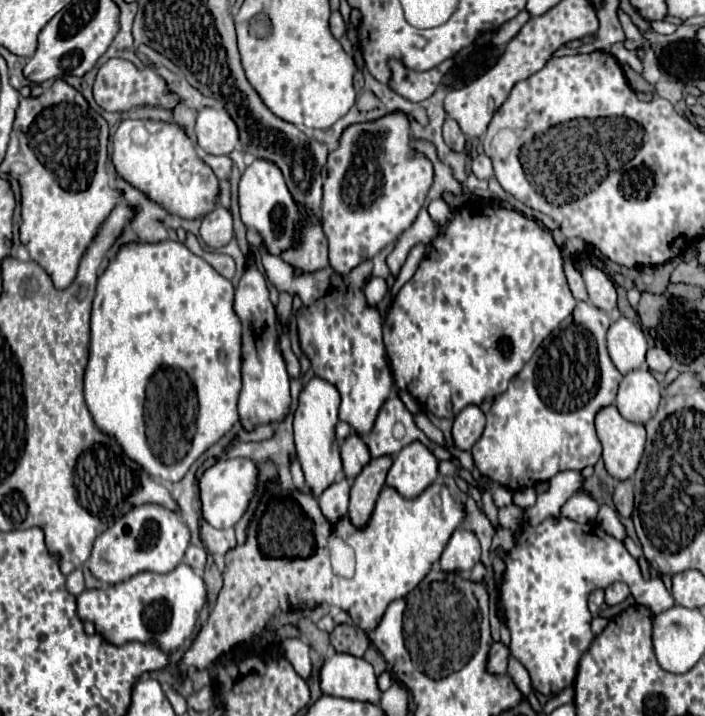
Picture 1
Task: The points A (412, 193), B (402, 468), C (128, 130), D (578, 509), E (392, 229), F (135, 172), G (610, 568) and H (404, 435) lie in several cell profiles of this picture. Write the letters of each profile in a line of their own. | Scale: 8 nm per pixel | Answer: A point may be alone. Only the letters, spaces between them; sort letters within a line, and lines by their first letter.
A E
B
C F
D
G
H

